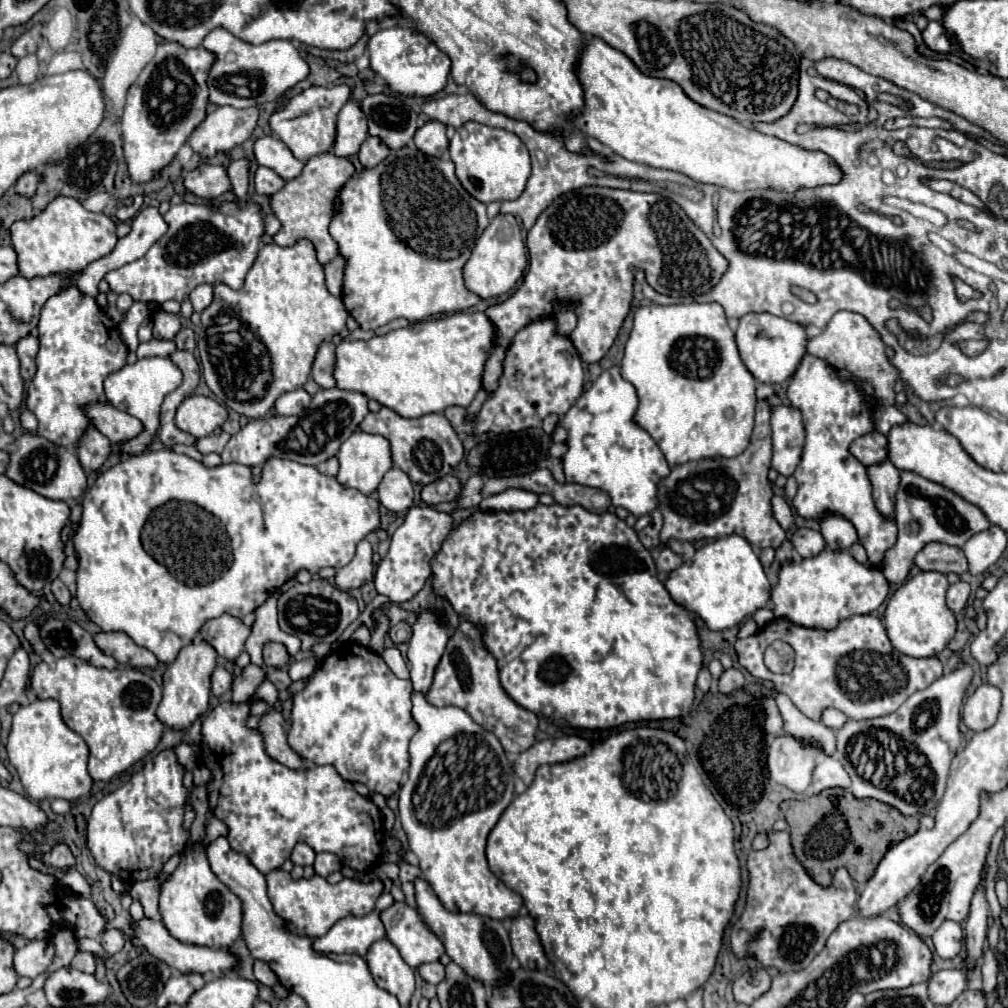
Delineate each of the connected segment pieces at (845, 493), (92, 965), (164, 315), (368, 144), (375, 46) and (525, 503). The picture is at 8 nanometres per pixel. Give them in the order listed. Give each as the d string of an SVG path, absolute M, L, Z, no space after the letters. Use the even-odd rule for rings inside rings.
M806 354L802 358L798 370L794 372L792 382L788 386L788 398L790 398L790 404L802 412L804 426L806 426L806 442L804 442L802 460L794 472L794 478L798 482L798 494L792 500L792 504L794 504L796 512L802 518L820 518L824 512L842 514L846 520L850 520L854 524L854 528L858 532L858 540L868 554L868 566L882 568L884 554L896 544L896 522L892 518L880 514L880 510L876 508L874 498L872 498L872 488L870 488L870 480L866 476L866 466L862 466L848 452L848 446L854 438L870 432L870 426L872 426L870 412L872 412L874 404L866 402L866 398L856 388L856 384L846 382L846 380L838 380L836 370L830 364L826 364L822 358L816 358L812 354Z
M78 952L72 958L72 966L86 972L86 974L96 974L96 958L90 952Z
M164 310L154 312L152 324L154 324L154 338L172 340L178 334L178 330L180 330L180 318L178 318L178 314L164 312Z
M366 138L364 144L360 146L360 152L358 152L358 158L360 158L360 164L364 168L374 168L376 164L380 164L386 156L390 154L390 148L378 140L378 138Z
M392 26L378 30L368 42L368 52L372 70L380 74L394 92L406 96L434 96L446 86L450 74L450 58L428 36L414 28Z
M506 490L502 494L484 496L480 502L482 510L530 510L538 504L538 496L526 490Z

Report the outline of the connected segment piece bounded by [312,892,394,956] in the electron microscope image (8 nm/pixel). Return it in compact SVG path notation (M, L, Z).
M382 892L374 912L356 918L356 916L346 916L338 920L324 936L318 936L312 940L312 948L322 954L358 954L366 956L366 950L372 942L384 938L384 928L382 922L378 920L378 912L388 908L394 902L390 892Z

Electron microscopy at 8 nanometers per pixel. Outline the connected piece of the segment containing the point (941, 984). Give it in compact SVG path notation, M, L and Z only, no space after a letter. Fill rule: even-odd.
M962 968L940 970L940 972L932 974L928 980L930 1000L934 1004L950 1006L966 990L966 984L968 984L966 970L962 970Z

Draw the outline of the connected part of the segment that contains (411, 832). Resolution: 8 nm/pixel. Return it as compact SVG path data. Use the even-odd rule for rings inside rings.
M412 692L410 700L412 700L412 718L418 724L418 732L410 740L408 782L400 786L400 800L398 800L398 814L402 820L402 828L408 836L410 850L418 856L424 878L430 882L432 890L446 908L450 908L452 912L478 912L482 916L490 916L496 920L512 918L518 914L522 906L522 896L510 890L488 868L486 862L486 838L498 824L502 812L512 802L514 794L514 770L506 758L506 752L500 740L490 730L474 722L462 708L456 706L436 708L428 704L420 692ZM456 734L466 734L466 738L460 738L460 742L456 742L456 756L446 756L444 764L438 762L436 770L426 770L426 764L438 752L438 746L444 740L454 738Z

